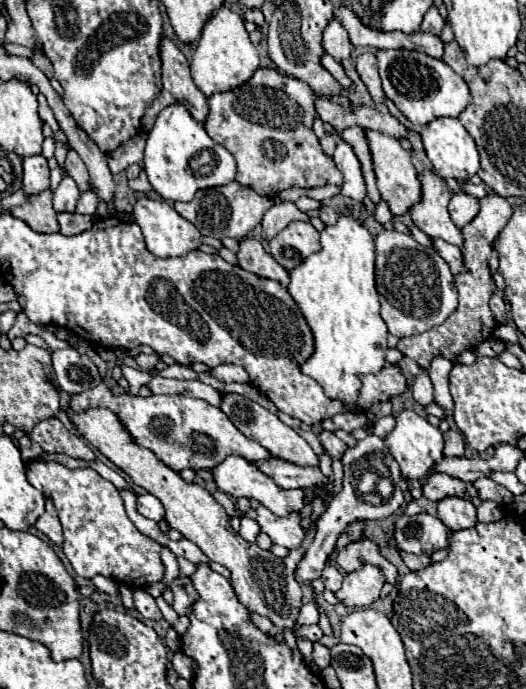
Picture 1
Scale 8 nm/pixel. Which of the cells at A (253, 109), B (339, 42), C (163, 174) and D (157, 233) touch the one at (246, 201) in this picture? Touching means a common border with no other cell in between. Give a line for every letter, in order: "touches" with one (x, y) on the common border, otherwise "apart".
A: touches (253, 189)
B: apart
C: touches (201, 189)
D: touches (186, 219)

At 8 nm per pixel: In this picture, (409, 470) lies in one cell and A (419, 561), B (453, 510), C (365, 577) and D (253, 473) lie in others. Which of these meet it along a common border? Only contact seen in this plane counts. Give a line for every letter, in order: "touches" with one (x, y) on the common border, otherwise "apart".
A: apart
B: apart
C: apart
D: apart

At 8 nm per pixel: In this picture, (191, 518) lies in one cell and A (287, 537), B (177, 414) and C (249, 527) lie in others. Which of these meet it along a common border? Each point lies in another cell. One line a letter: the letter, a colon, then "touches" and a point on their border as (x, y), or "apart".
A: touches (301, 543)
B: touches (126, 433)
C: touches (245, 539)

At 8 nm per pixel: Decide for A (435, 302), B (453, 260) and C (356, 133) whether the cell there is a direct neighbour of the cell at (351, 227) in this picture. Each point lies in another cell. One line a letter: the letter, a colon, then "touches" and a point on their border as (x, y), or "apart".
A: touches (376, 290)
B: apart
C: apart

